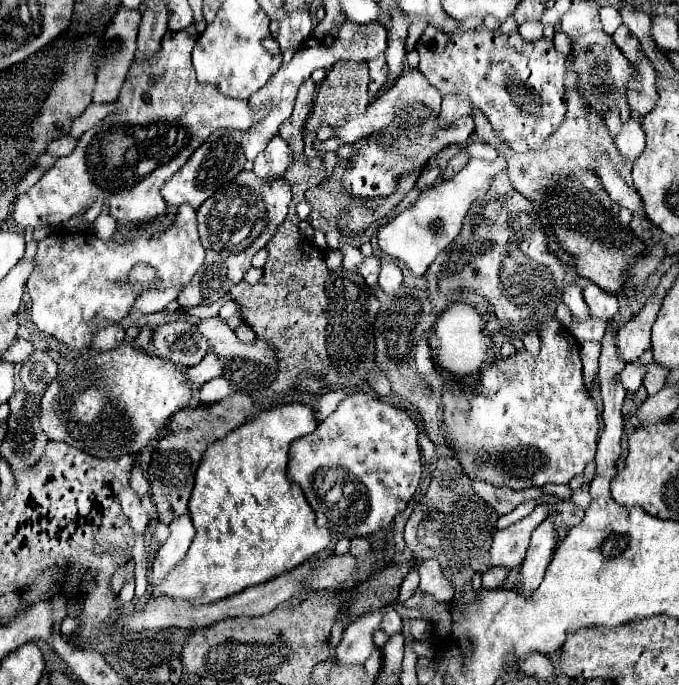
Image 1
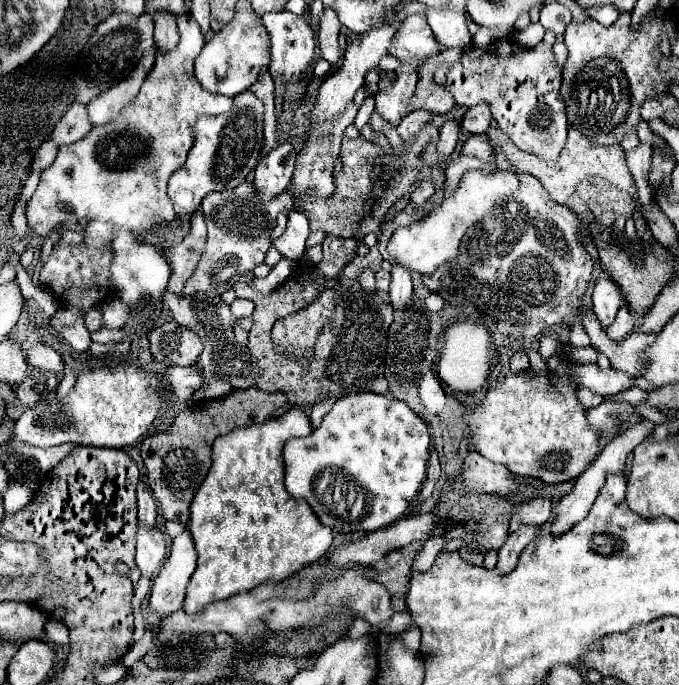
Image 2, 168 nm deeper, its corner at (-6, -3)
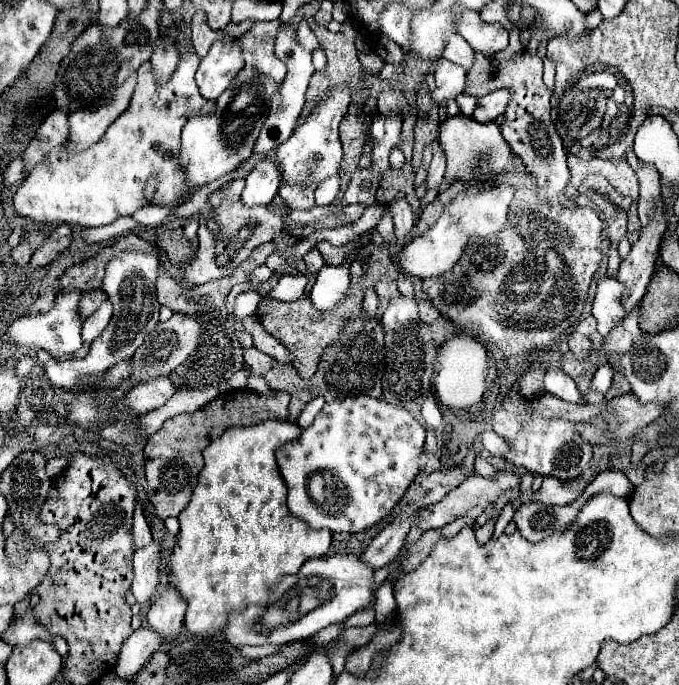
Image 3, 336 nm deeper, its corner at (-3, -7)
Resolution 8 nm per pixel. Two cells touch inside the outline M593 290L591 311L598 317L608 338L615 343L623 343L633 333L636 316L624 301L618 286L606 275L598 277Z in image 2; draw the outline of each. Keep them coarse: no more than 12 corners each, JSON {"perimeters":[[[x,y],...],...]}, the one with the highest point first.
{"perimeters":[[[606,275],[598,277],[591,311],[606,329],[625,301]],[[626,301],[606,335],[615,343],[633,333],[636,316]]]}

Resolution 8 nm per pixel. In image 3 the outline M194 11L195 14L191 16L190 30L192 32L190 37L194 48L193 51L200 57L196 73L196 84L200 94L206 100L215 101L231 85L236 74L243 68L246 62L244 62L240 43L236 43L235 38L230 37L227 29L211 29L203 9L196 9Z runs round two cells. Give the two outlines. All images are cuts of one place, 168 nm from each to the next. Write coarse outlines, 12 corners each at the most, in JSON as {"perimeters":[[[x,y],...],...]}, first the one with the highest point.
{"perimeters":[[[203,9],[194,10],[190,26],[196,54],[203,58],[214,42],[230,38],[213,30]],[[235,38],[200,58],[196,84],[215,101],[243,68]]]}

